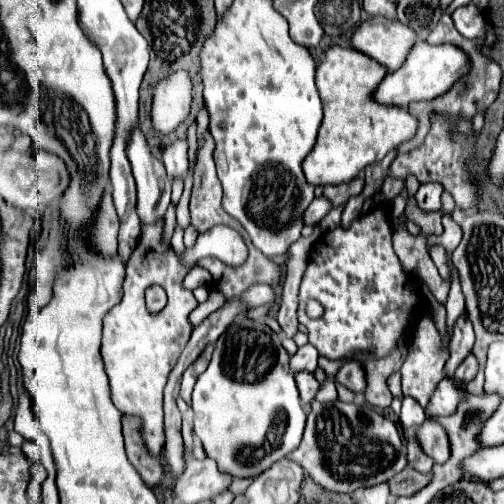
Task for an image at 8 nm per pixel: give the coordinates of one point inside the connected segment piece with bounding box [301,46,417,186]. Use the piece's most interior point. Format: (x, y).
(356, 131)

